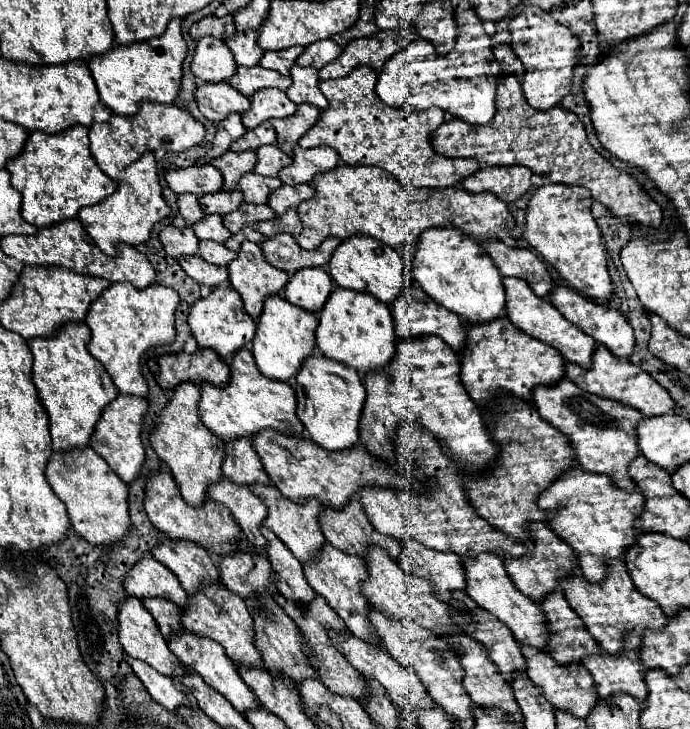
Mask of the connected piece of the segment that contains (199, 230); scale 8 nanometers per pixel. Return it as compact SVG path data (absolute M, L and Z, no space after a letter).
M219 215L203 217L203 221L197 221L193 225L193 231L195 231L197 239L211 239L211 241L219 241L219 243L225 243L231 237L229 229L223 225L223 217L219 217Z

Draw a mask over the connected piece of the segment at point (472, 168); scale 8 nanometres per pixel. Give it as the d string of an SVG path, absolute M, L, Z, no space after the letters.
M357 67L341 79L321 81L319 87L329 101L329 109L325 109L315 127L299 139L299 145L303 149L329 145L347 165L381 167L397 177L405 187L457 187L465 177L479 171L479 163L475 159L449 159L439 157L439 153L433 151L431 135L443 123L445 115L439 107L431 107L421 113L407 113L403 109L383 105L375 93L375 85L377 73L371 67Z

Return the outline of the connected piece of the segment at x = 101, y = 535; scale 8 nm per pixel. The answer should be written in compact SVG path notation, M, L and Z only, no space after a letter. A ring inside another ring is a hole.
M71 449L71 453L53 453L49 465L47 465L47 481L51 483L53 491L57 493L57 497L65 503L69 519L73 529L91 545L99 545L99 547L115 547L121 543L123 537L129 535L131 531L131 519L129 519L129 491L127 485L123 485L123 481L119 481L119 477L115 477L115 473L111 473L111 467L91 449Z

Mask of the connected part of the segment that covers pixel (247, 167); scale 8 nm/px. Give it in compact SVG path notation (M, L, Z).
M227 151L227 155L219 157L219 159L211 159L209 161L213 167L217 167L221 173L223 173L223 189L225 191L235 191L237 185L239 185L239 179L245 175L245 173L251 173L255 169L255 163L257 163L257 155L247 151L247 153L233 153L233 151Z

